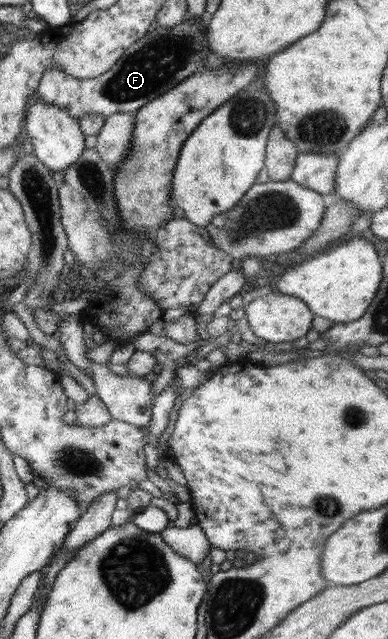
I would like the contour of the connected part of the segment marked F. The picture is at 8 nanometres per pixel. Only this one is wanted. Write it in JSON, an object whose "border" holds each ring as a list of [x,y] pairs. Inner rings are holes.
{"border":[[[187,17],[174,27],[153,26],[118,59],[107,73],[93,79],[78,80],[62,69],[46,69],[34,99],[60,106],[78,120],[82,115],[102,115],[105,119],[116,113],[136,114],[141,105],[168,93],[184,79],[204,69],[207,55],[207,17]]]}

